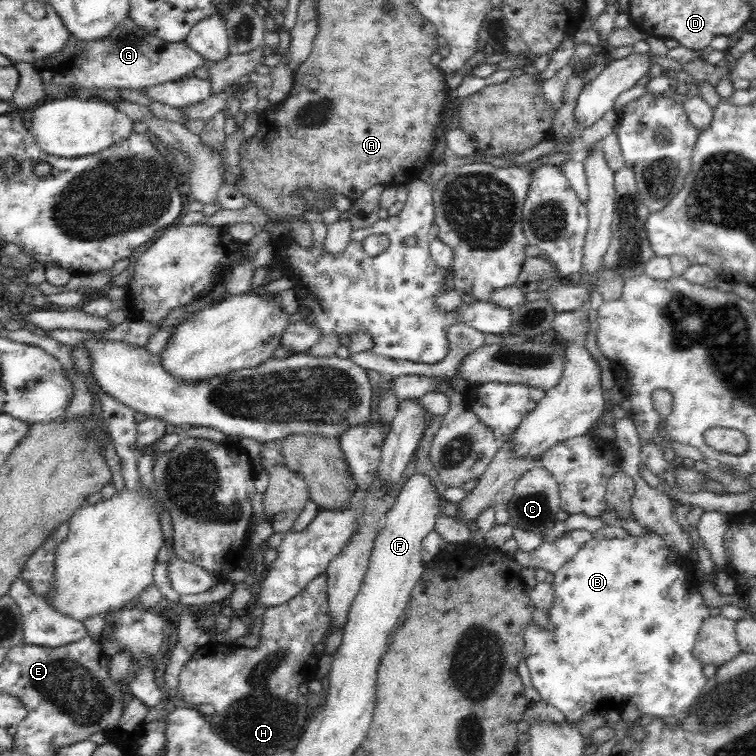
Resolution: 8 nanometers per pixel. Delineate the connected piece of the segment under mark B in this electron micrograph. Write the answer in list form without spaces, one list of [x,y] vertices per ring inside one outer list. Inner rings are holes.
[[[651,531],[651,536],[647,537],[628,537],[627,539],[619,539],[619,538],[612,538],[606,539],[601,536],[594,537],[590,541],[586,542],[580,550],[570,559],[567,564],[562,566],[561,570],[555,575],[554,583],[552,584],[554,591],[555,591],[555,604],[553,610],[547,615],[549,618],[549,628],[544,632],[544,630],[539,629],[533,622],[533,626],[527,629],[525,633],[525,642],[526,642],[526,658],[525,662],[530,671],[531,680],[533,682],[533,686],[536,688],[538,695],[540,695],[541,700],[544,703],[551,704],[552,706],[556,707],[562,714],[564,718],[568,722],[573,722],[579,724],[580,718],[586,712],[590,712],[590,710],[595,714],[600,714],[601,716],[606,711],[614,711],[617,713],[622,713],[626,706],[631,704],[636,704],[638,707],[638,711],[642,715],[654,715],[654,716],[676,716],[676,718],[680,718],[681,720],[686,716],[686,712],[690,710],[690,706],[692,702],[695,702],[696,698],[699,695],[699,692],[702,690],[704,684],[706,684],[707,679],[702,675],[702,668],[703,664],[694,658],[694,655],[691,653],[691,650],[694,647],[694,644],[697,640],[700,628],[702,624],[710,617],[710,609],[704,605],[703,599],[700,594],[697,592],[698,581],[691,578],[691,575],[687,574],[685,571],[682,570],[681,566],[684,561],[678,561],[678,552],[669,546],[664,544],[664,541],[659,537],[656,532]]]

